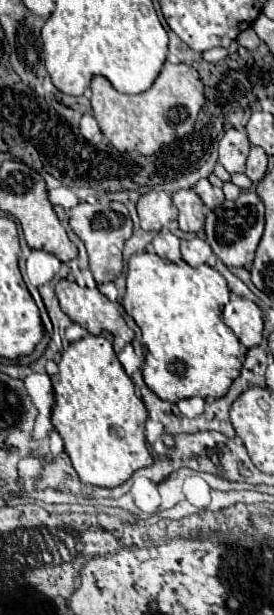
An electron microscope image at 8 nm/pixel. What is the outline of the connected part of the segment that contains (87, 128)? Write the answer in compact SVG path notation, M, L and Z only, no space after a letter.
M85 114L81 118L79 128L81 128L81 134L85 136L87 142L91 142L91 144L101 144L103 142L103 132L101 132L101 128L99 128L99 124L97 124L97 120L93 116Z

